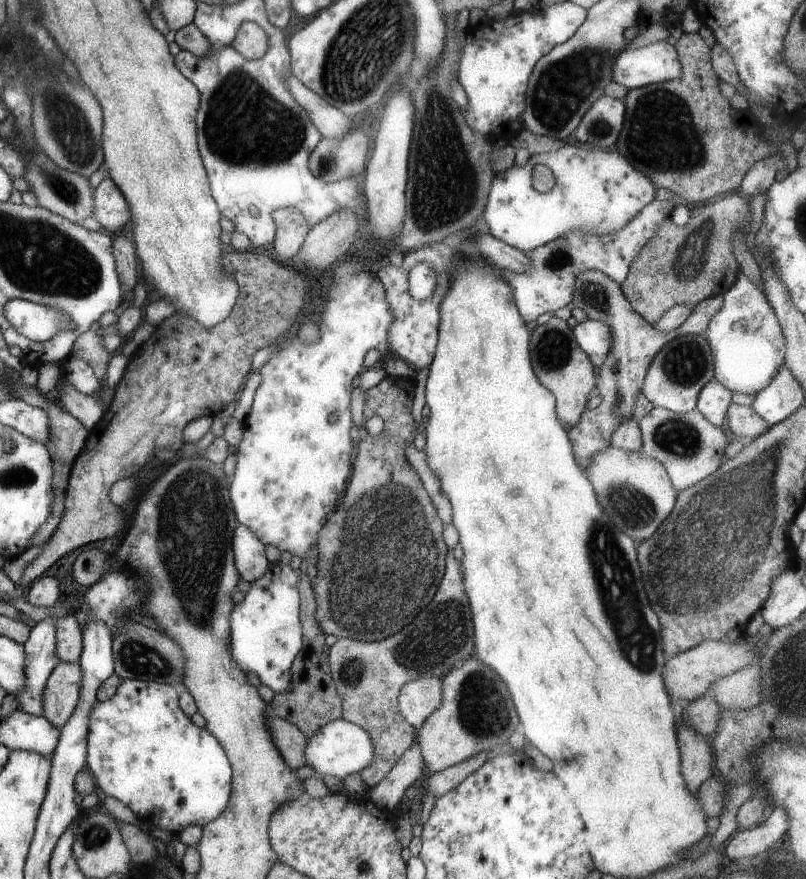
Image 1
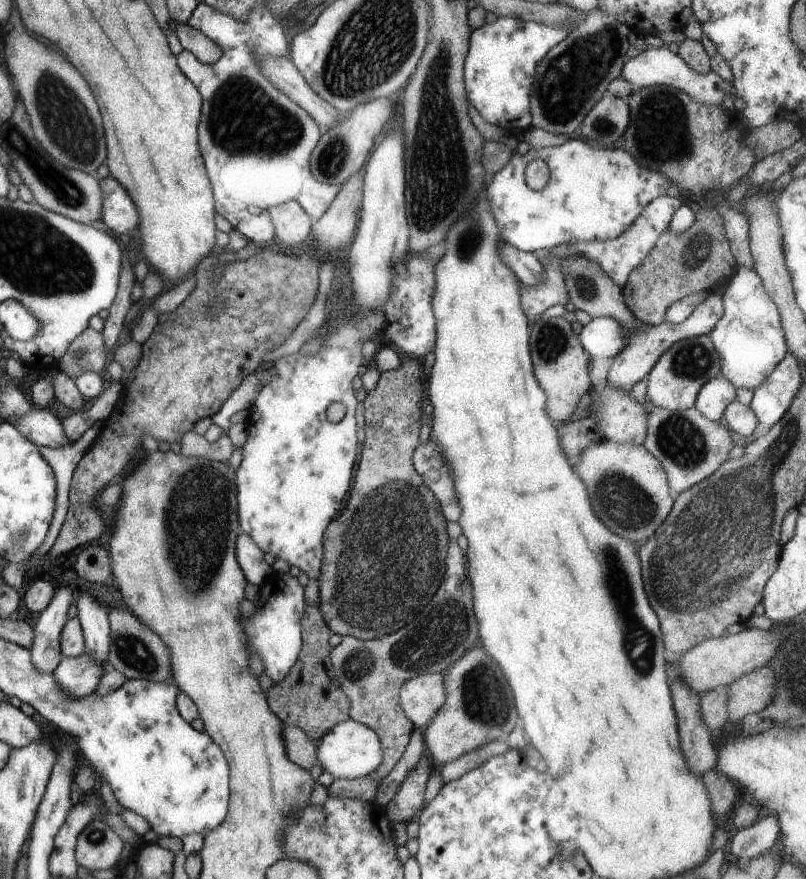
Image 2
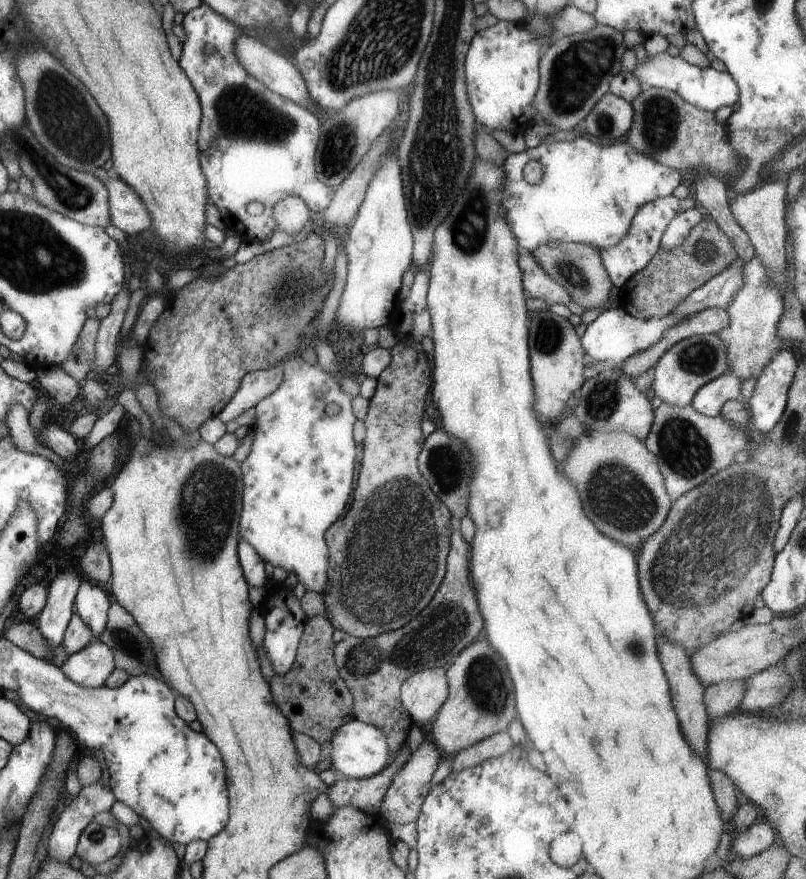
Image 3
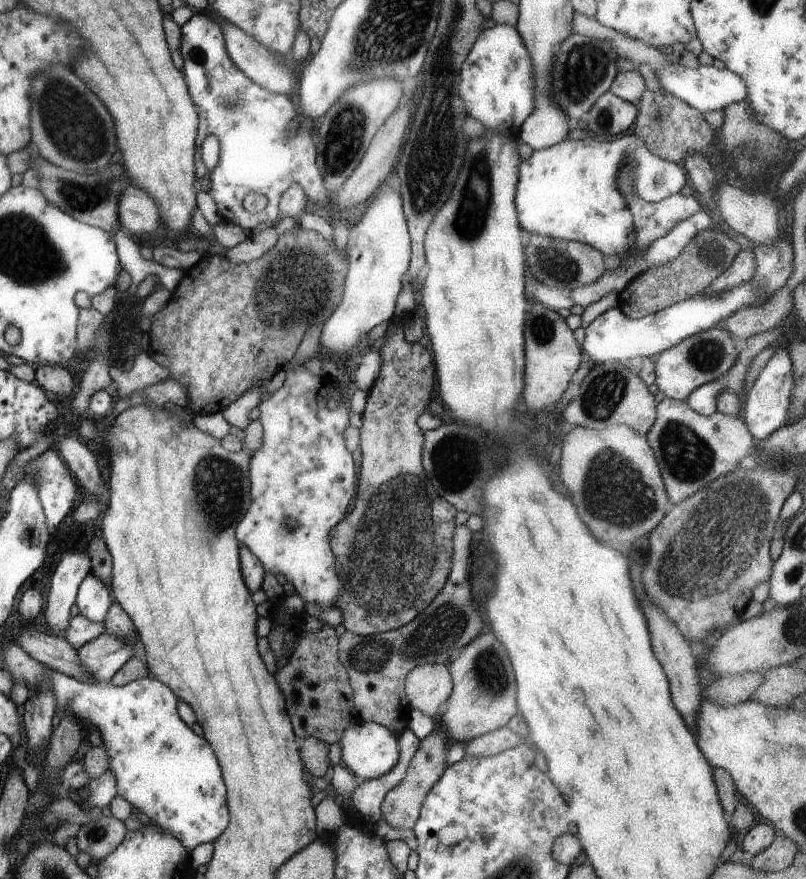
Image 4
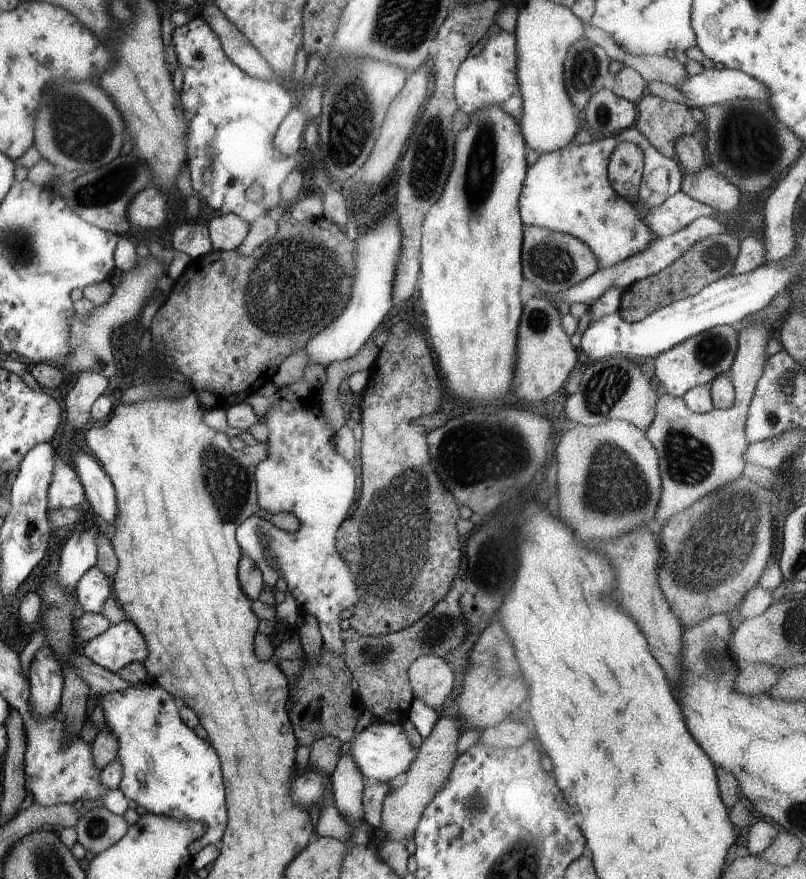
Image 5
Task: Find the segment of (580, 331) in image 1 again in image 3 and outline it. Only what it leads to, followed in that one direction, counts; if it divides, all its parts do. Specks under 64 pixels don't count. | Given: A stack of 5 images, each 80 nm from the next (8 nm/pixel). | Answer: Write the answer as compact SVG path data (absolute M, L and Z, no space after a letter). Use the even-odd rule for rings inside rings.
M620 306L611 307L602 311L590 324L586 325L583 336L580 337L580 343L589 361L613 360L616 365L621 366L627 357L654 346L671 327L690 318L689 315L669 312L661 318L651 317L641 320L628 315Z

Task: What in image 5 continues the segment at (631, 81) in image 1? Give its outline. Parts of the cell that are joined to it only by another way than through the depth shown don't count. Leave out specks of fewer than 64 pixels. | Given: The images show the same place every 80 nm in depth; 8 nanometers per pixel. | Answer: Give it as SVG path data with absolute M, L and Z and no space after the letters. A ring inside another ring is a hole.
M705 67L675 88L688 100L689 107L699 109L734 98L763 101L768 97L763 84L739 69L727 67L720 70Z

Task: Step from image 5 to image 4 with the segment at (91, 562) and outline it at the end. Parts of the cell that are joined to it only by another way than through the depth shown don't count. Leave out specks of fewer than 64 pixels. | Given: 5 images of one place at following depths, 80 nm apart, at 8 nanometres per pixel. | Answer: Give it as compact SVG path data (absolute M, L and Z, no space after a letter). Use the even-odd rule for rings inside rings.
M86 549L67 550L61 555L51 574L45 598L43 616L49 634L63 634L70 621L69 608L74 603L77 587L90 572L90 566Z

